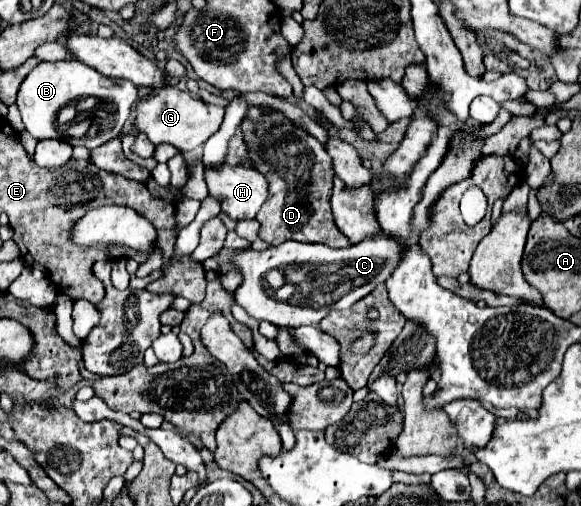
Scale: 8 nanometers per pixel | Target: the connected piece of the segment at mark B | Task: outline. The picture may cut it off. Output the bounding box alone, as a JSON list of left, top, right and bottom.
[17,61,139,149]

